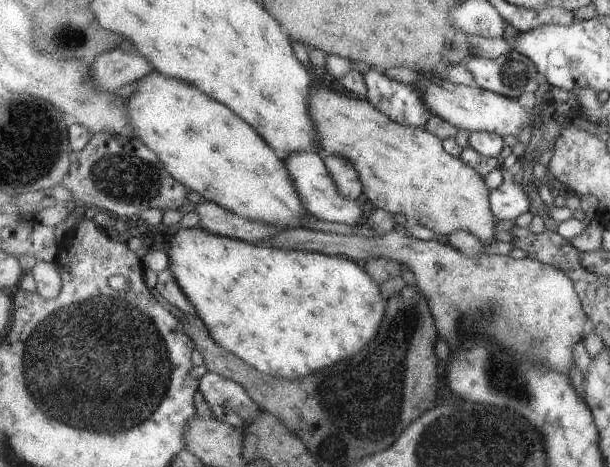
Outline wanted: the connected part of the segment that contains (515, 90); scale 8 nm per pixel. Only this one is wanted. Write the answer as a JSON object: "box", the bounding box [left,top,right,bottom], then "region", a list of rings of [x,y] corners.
{"box":[465,49,542,99],"region":[[[517,49],[498,59],[473,56],[465,66],[475,76],[478,86],[512,99],[518,99],[519,96],[523,96],[527,92],[537,92],[542,79],[537,63]]]}

